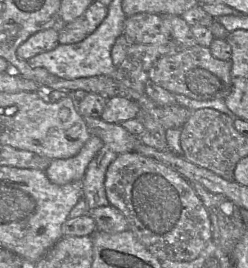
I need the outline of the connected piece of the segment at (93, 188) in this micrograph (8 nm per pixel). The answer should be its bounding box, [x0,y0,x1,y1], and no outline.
[82,146,116,211]

